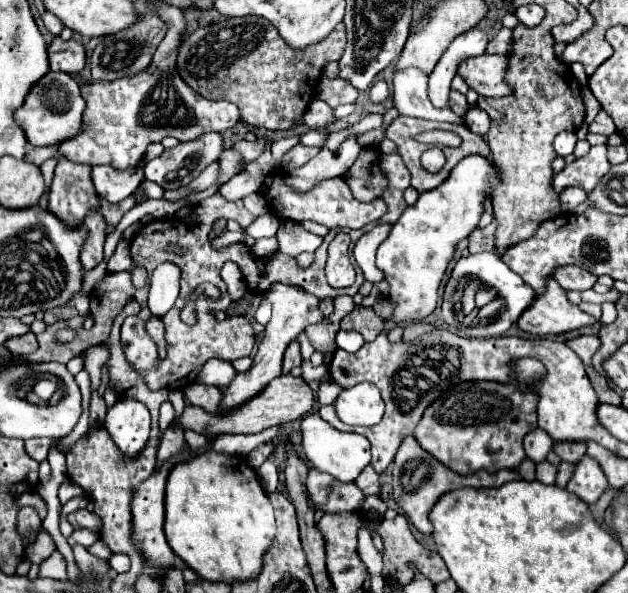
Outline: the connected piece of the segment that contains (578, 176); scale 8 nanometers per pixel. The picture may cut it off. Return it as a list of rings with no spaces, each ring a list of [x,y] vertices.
[[[592,146],[586,156],[566,164],[558,174],[554,174],[554,192],[562,192],[570,186],[590,192],[608,170],[610,162],[606,158],[606,146]]]

